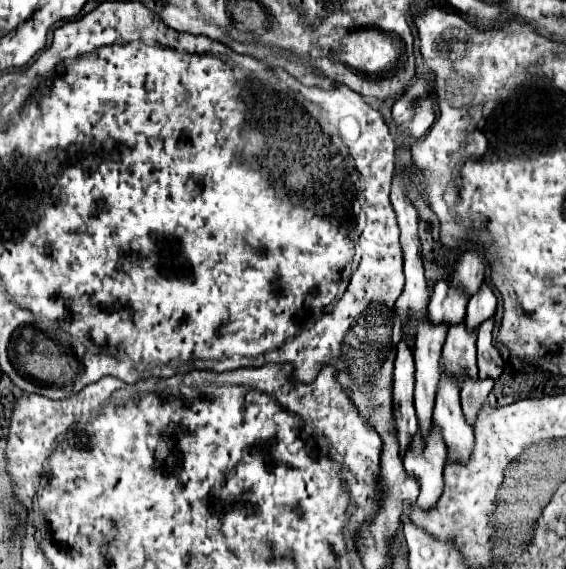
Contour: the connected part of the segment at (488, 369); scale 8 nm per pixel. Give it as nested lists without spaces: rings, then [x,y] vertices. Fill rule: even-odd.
[[[495,316],[481,322],[481,326],[477,328],[477,332],[479,332],[477,366],[479,366],[481,378],[493,378],[495,380],[503,372],[503,358],[493,344],[493,326],[495,326]]]

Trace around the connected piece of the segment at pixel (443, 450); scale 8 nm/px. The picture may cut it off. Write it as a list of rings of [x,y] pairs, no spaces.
[[[433,424],[429,434],[423,436],[419,430],[409,444],[403,462],[405,470],[419,478],[421,494],[417,498],[417,506],[431,508],[439,500],[443,492],[443,462],[447,460],[447,446],[441,438],[441,428]]]

